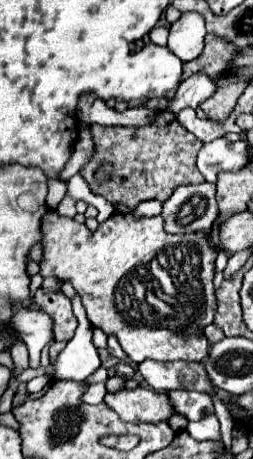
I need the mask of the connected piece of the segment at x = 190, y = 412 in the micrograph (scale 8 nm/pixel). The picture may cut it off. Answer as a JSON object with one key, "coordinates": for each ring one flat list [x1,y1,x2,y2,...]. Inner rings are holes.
{"coordinates":[[173,390,173,392,167,392,167,396,173,410,177,414,183,414,187,420,201,420,205,414,213,412,213,400,203,392]]}

